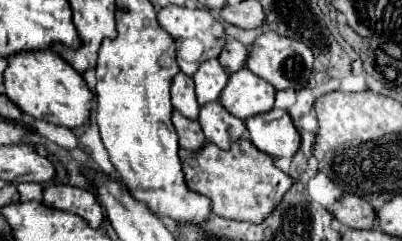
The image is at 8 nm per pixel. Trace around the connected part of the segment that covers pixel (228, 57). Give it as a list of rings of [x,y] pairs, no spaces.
[[[228,41],[224,53],[220,53],[218,61],[220,61],[220,65],[224,65],[224,69],[228,69],[228,73],[236,73],[238,69],[246,67],[248,49],[244,45],[240,45],[238,41]]]

